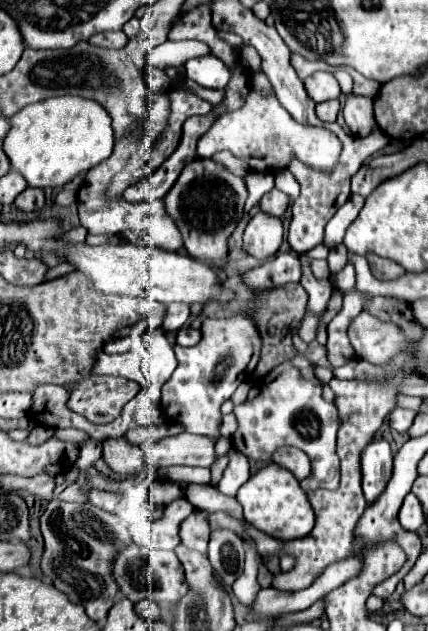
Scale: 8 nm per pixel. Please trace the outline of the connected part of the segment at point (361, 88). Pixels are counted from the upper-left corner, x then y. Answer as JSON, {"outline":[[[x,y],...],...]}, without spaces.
{"outline":[[[343,67],[351,77],[353,77],[353,93],[355,95],[361,95],[361,97],[369,97],[373,99],[379,91],[379,83],[371,81],[371,79],[365,79],[361,73],[357,73],[353,67]]]}

